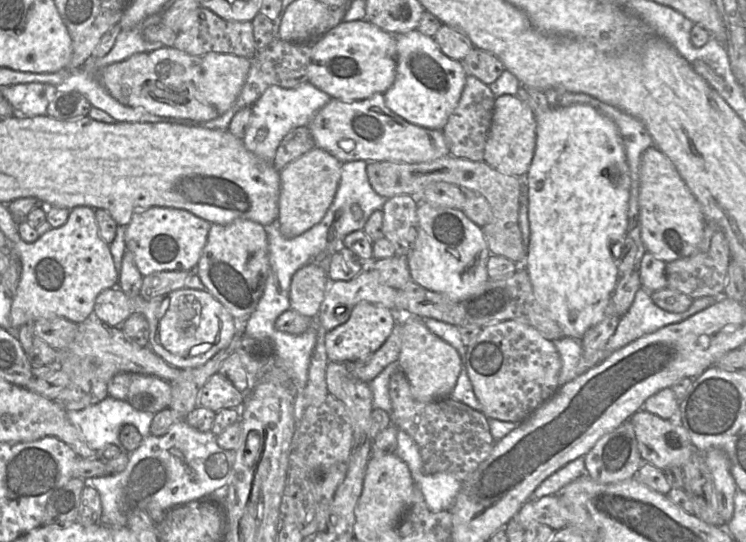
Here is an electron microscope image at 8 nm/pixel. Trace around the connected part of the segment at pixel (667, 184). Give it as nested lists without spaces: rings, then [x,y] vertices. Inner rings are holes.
[[[655,145],[642,154],[638,202],[641,240],[646,251],[666,263],[695,252],[703,239],[705,216],[672,161]]]

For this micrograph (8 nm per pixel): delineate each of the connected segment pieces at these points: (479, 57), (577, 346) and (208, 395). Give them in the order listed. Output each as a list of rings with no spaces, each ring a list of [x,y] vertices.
[[[478,48],[471,49],[461,62],[467,75],[473,75],[487,85],[496,81],[505,70],[497,56]]]
[[[564,337],[552,342],[561,358],[561,369],[558,377],[560,387],[586,372],[582,358],[582,340]]]
[[[216,373],[200,390],[199,405],[214,412],[222,409],[240,409],[246,393],[239,391],[229,380]]]

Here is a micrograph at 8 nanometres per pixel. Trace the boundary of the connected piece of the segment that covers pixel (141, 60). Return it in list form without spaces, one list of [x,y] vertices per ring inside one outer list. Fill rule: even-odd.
[[[164,46],[103,68],[99,80],[124,105],[141,107],[161,117],[209,121],[220,117],[233,106],[251,65],[250,59],[232,54],[210,52],[193,56]]]

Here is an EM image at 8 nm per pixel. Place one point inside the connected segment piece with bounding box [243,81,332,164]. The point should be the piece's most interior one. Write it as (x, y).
(279, 110)

